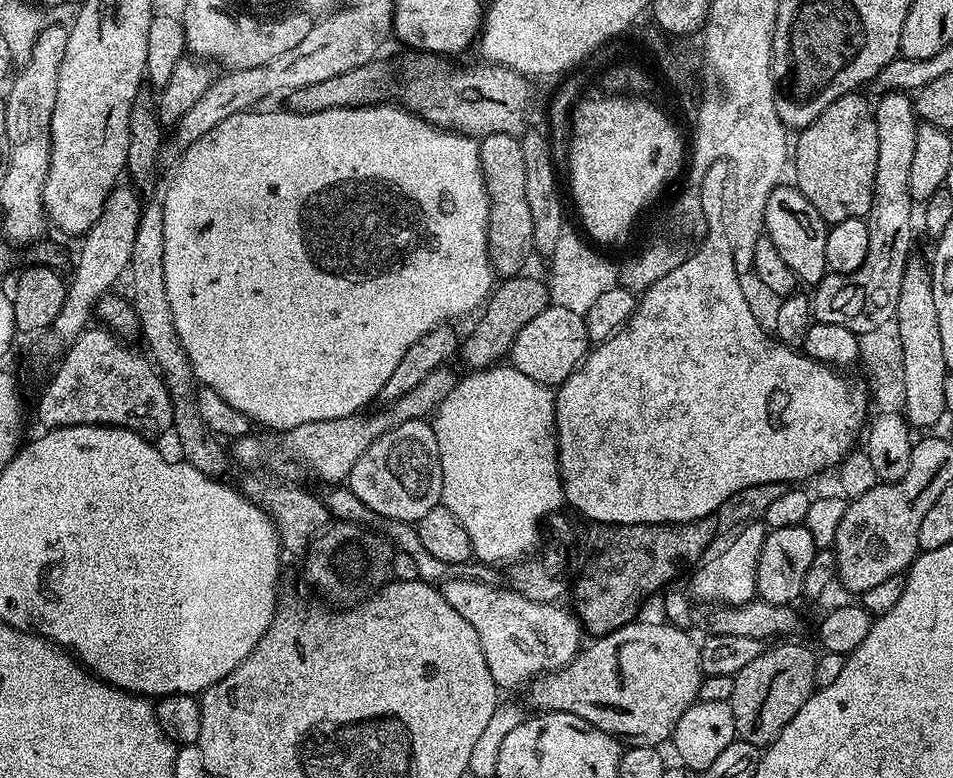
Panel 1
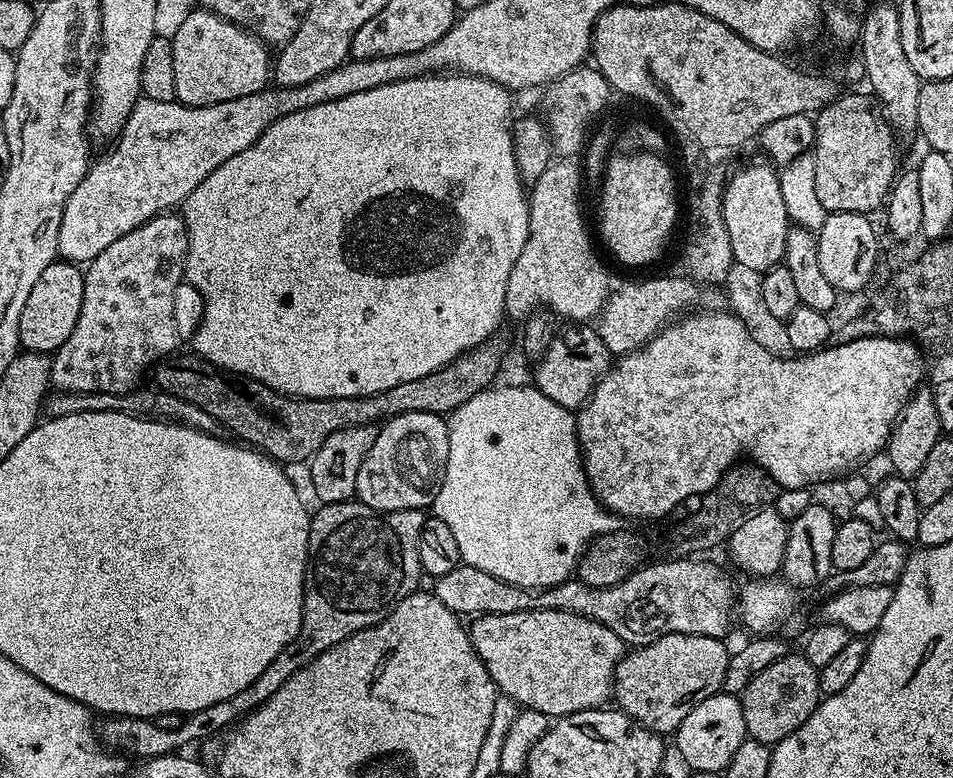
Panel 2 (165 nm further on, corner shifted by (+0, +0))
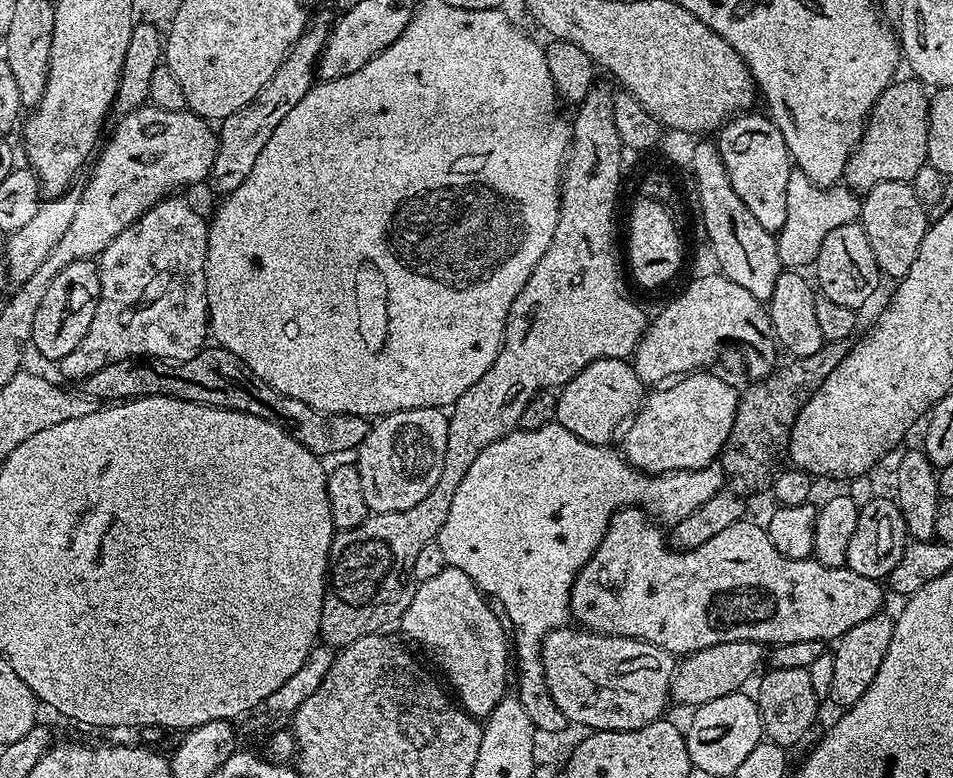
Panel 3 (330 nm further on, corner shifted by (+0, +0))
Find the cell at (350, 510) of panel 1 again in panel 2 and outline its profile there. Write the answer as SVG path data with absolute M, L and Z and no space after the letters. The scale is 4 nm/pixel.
M671 559L660 560L657 564L645 563L613 588L586 586L579 578L571 578L563 584L554 585L553 588L541 588L535 594L527 588L519 588L510 582L500 581L492 574L462 562L457 568L450 570L450 574L435 577L434 595L438 598L438 602L442 602L442 606L446 606L461 618L475 618L486 614L518 614L531 608L553 608L559 612L573 612L614 630L614 634L618 634L618 638L622 638L628 646L649 644L666 634L727 637L728 623L734 620L734 584L732 588L723 570L708 560Z

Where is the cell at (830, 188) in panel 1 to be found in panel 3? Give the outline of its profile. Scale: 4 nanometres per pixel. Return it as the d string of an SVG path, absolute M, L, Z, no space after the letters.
M897 78L886 86L886 90L874 102L871 112L868 113L868 122L864 125L862 138L856 144L856 149L844 167L843 183L857 194L869 192L878 182L903 180L910 182L918 170L928 163L928 102L929 93L925 85L915 78Z

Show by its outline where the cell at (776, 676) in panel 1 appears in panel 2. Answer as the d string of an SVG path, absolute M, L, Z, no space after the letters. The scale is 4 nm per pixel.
M789 654L774 662L774 666L766 666L758 678L746 686L740 696L742 714L746 718L746 730L753 740L769 746L775 746L786 734L798 730L806 718L822 699L820 691L820 673L802 654Z

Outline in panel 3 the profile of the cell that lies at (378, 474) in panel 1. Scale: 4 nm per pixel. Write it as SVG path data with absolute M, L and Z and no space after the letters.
M411 408L377 419L354 456L369 513L401 512L418 506L434 490L446 458L448 418L438 408Z

